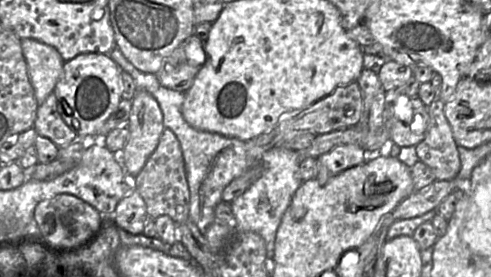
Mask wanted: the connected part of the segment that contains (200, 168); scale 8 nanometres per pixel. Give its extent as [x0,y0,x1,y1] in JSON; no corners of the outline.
[108,47,251,235]

